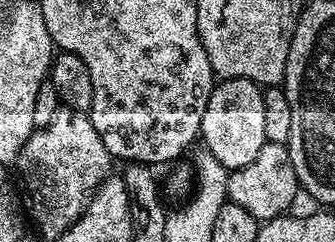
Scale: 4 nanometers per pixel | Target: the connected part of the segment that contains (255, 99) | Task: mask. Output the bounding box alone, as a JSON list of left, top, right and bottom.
[200,79,266,172]

